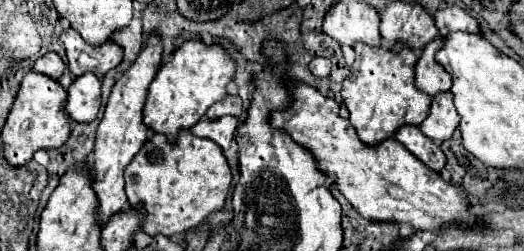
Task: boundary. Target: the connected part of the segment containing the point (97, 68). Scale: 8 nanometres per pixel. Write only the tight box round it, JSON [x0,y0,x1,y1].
[60,28,122,76]

